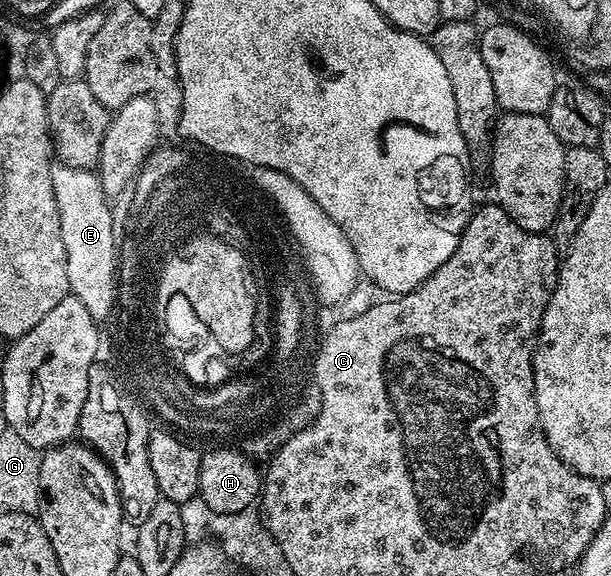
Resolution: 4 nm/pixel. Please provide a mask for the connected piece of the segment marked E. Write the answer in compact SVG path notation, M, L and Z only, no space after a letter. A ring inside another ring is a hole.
M61 163L52 167L53 194L61 214L61 238L67 251L70 295L77 297L97 322L116 311L117 240L115 220L103 193L103 184L89 168L70 168Z

